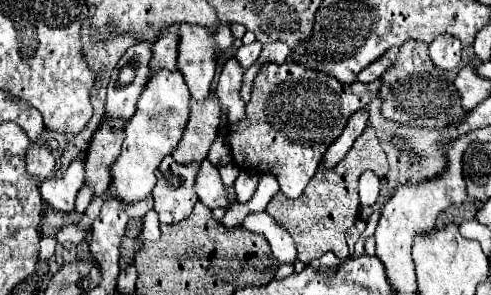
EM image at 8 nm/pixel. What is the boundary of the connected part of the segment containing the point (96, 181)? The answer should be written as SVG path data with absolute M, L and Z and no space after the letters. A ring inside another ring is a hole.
M106 121L96 131L86 151L86 185L94 189L94 197L100 197L110 187L110 165L120 153L124 141L124 123Z

